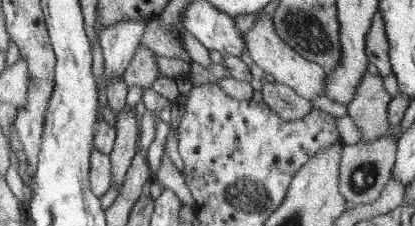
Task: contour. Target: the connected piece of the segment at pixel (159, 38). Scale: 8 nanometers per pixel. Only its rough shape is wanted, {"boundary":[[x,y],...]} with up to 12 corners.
{"boundary":[[148,21],[140,45],[158,56],[189,60],[179,35]]}

